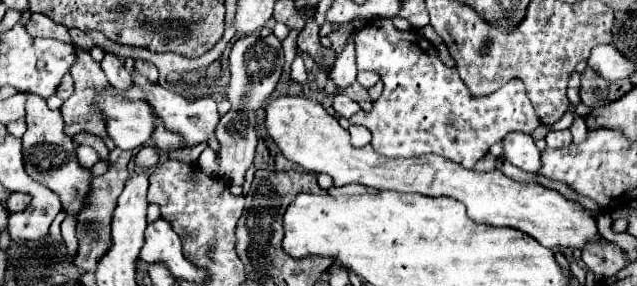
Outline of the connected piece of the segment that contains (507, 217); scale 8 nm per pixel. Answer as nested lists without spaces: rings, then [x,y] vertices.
[[[278,96],[268,102],[264,124],[268,136],[276,142],[278,150],[288,160],[296,162],[306,172],[324,172],[332,176],[334,186],[356,182],[376,190],[448,196],[462,202],[472,220],[490,226],[510,226],[522,230],[528,236],[534,236],[534,240],[538,240],[546,248],[564,246],[584,250],[592,242],[602,242],[602,236],[596,228],[596,218],[586,208],[566,200],[562,194],[548,190],[540,184],[516,182],[504,176],[500,170],[468,170],[436,154],[416,158],[386,158],[380,156],[370,144],[354,148],[350,144],[348,130],[344,130],[318,100],[308,100],[304,96]]]

